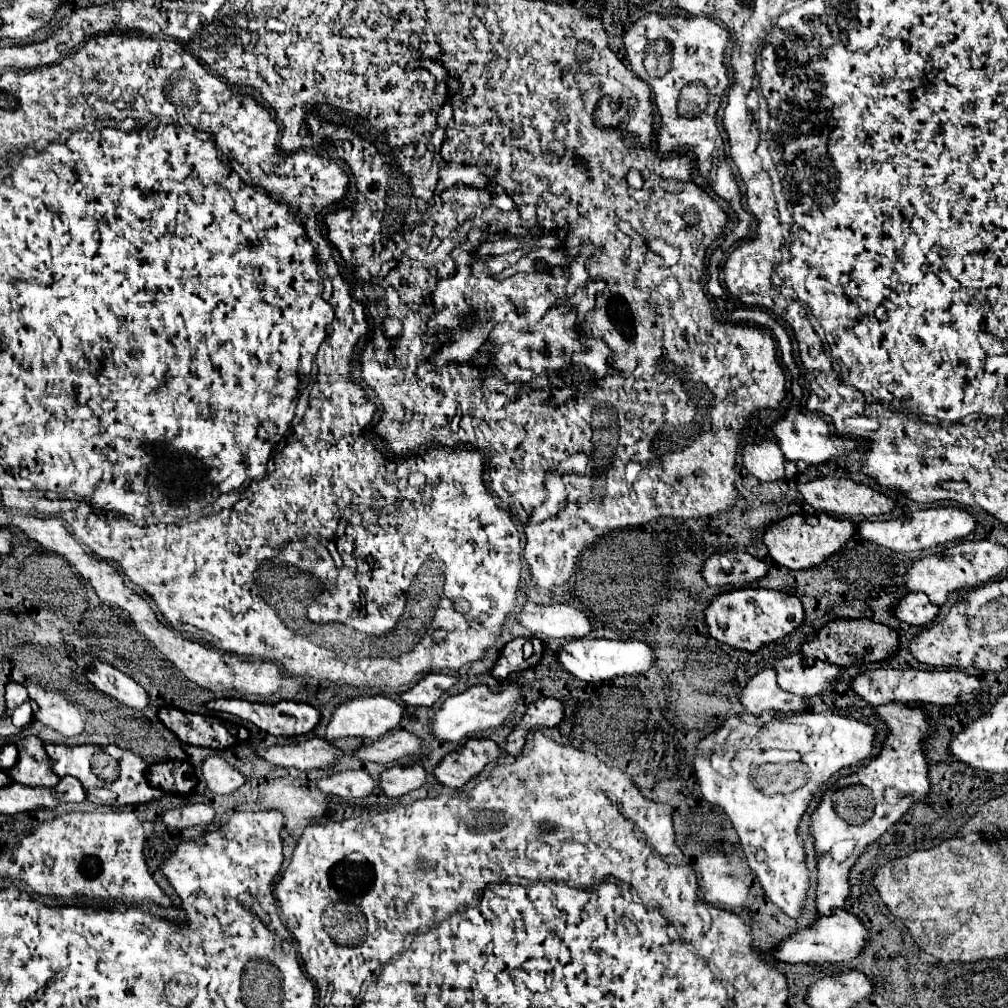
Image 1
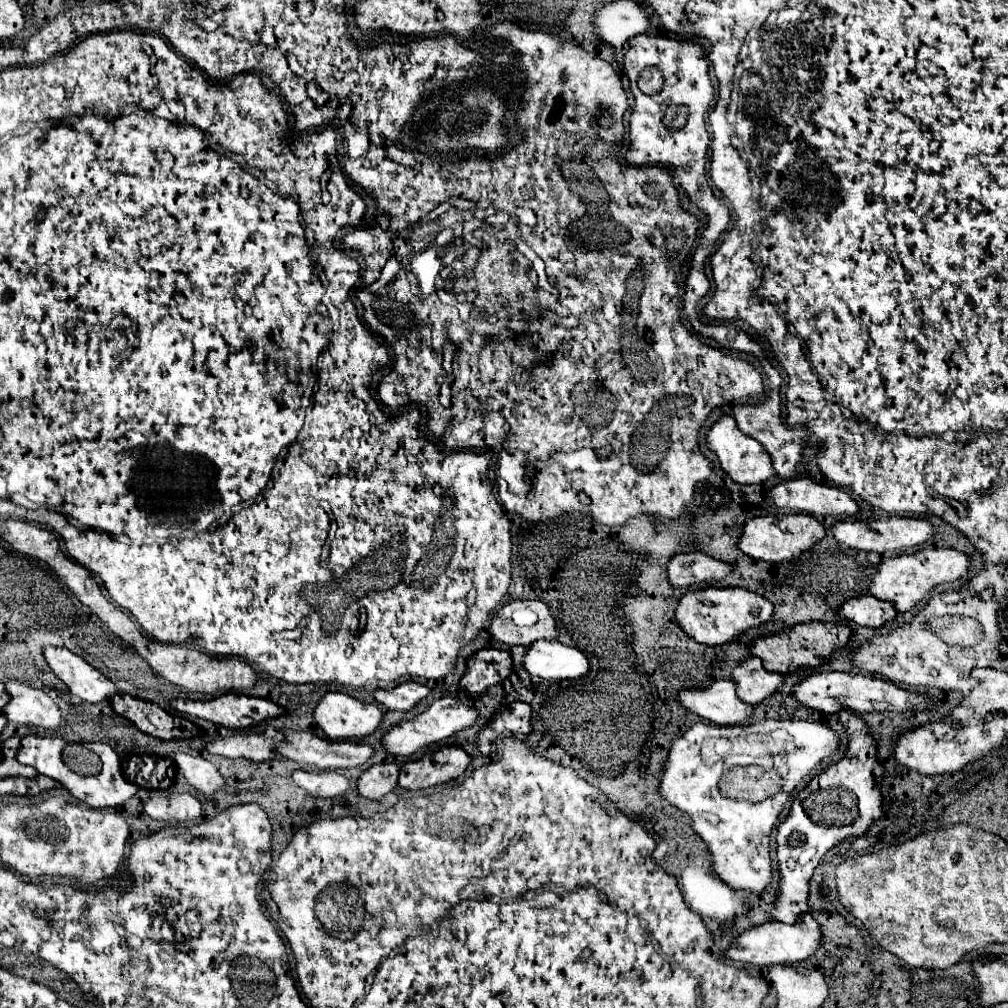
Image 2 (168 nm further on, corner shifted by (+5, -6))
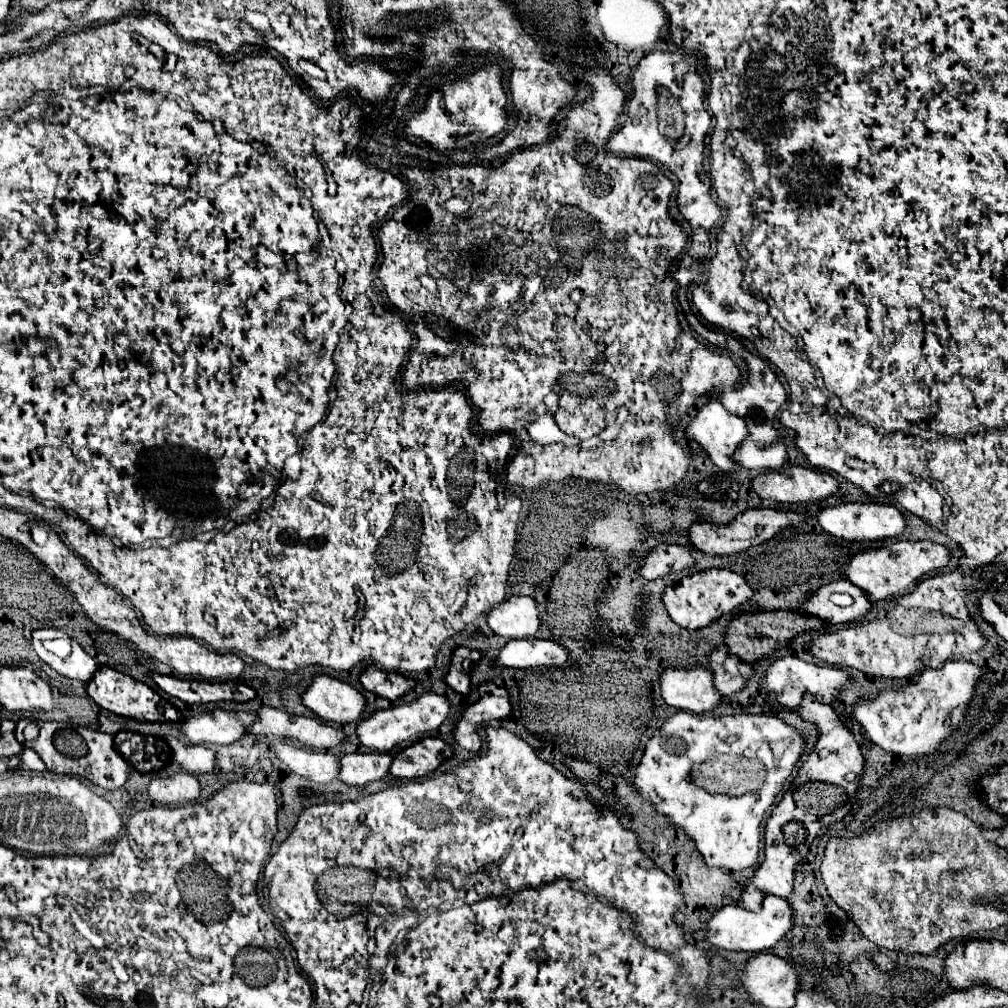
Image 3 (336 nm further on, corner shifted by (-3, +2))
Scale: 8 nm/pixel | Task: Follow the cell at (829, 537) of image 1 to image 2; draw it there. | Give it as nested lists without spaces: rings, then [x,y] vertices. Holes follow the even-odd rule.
[[[777,514],[777,516],[757,516],[745,522],[743,526],[743,536],[739,540],[739,548],[757,560],[765,562],[787,562],[795,560],[795,556],[801,556],[801,552],[807,552],[811,544],[817,544],[823,540],[827,530],[823,528],[821,522],[817,522],[809,514]]]

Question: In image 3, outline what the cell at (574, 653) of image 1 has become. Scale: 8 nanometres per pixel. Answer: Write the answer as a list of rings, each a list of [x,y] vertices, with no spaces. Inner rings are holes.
[[[509,640],[499,656],[495,666],[499,668],[535,668],[535,666],[561,666],[567,660],[569,652],[555,640]]]

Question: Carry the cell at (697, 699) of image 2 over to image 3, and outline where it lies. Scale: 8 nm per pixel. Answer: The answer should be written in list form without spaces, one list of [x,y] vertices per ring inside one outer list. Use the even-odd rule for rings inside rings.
[[[665,668],[659,672],[661,698],[679,710],[703,714],[721,704],[721,694],[713,688],[711,672],[705,668]]]

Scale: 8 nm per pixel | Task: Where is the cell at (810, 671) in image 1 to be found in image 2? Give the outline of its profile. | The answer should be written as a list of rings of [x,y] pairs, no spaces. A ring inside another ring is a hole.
[[[751,656],[743,664],[739,664],[733,670],[733,680],[737,682],[739,698],[749,704],[759,704],[767,700],[769,696],[777,694],[785,684],[785,676],[767,672],[757,656]]]

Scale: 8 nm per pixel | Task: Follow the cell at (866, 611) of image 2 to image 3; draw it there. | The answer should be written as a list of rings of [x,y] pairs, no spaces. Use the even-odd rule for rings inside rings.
[[[837,580],[831,584],[825,584],[807,600],[799,612],[811,614],[827,624],[841,624],[851,622],[861,616],[865,616],[871,610],[871,602],[857,586],[853,586],[847,580]]]

